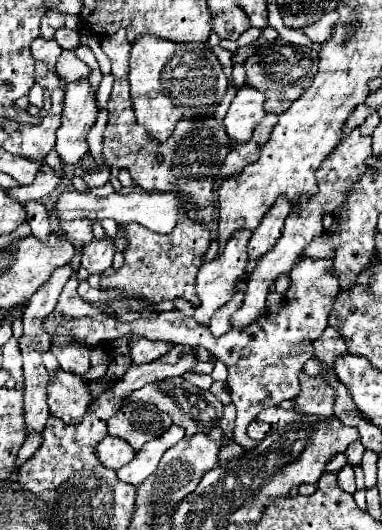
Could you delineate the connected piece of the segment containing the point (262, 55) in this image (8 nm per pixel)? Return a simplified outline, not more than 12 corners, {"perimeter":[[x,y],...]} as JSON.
{"perimeter":[[281,38],[245,62],[247,84],[281,114],[315,76],[317,52]]}

